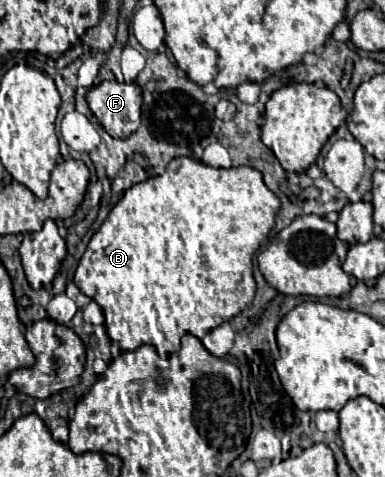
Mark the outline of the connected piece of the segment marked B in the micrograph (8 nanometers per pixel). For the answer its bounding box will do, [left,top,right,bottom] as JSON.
[74,157,280,375]

